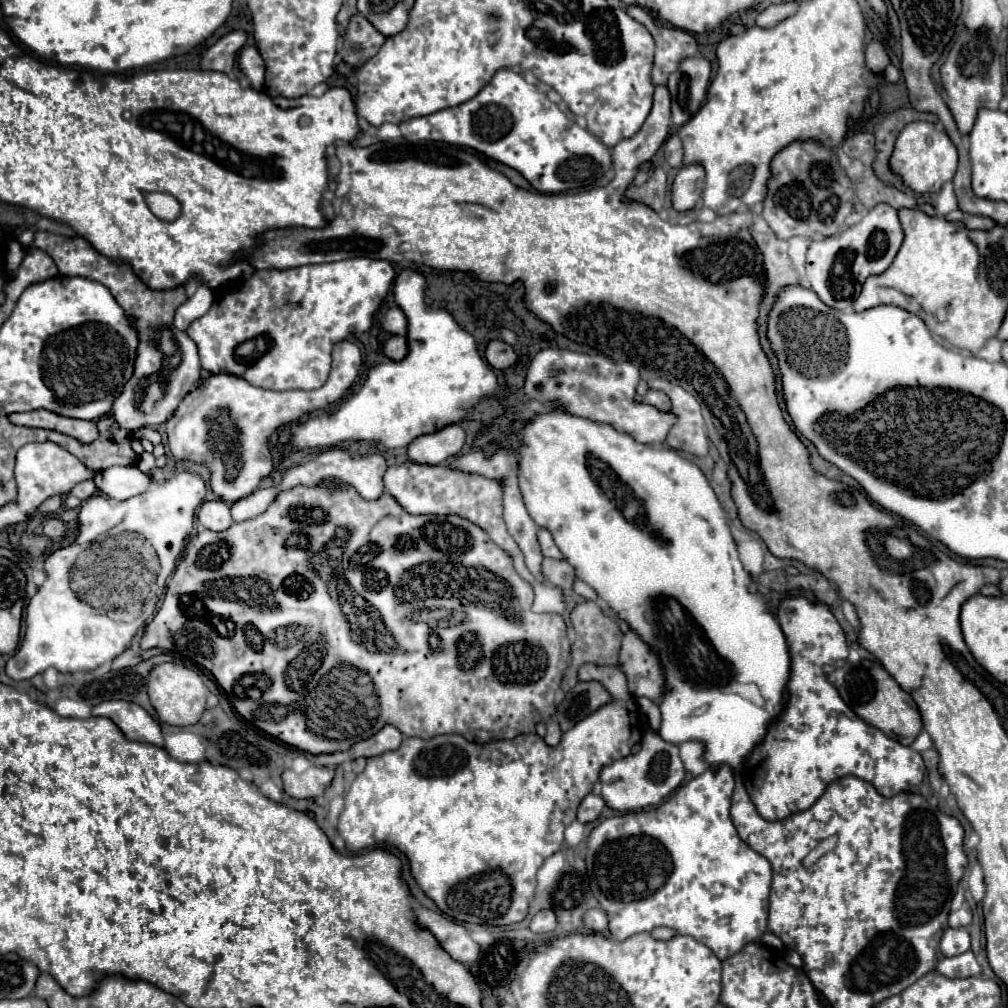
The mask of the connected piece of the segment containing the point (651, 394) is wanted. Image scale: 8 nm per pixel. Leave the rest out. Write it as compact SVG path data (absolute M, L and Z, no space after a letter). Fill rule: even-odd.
M649 390L645 396L643 396L643 404L651 404L651 406L657 406L659 410L669 410L669 398L663 394L663 392L659 392L659 390Z

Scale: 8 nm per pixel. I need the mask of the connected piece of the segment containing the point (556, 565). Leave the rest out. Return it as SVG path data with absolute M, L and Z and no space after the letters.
M545 558L545 576L553 586L559 586L563 590L571 590L575 582L575 568L565 560L555 560L555 558Z

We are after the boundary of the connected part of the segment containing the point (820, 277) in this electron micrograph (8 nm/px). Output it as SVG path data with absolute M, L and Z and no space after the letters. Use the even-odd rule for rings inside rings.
M877 204L855 226L837 236L813 240L807 250L807 280L811 290L831 308L845 308L845 300L855 300L867 276L881 274L889 268L901 248L899 214L889 204Z

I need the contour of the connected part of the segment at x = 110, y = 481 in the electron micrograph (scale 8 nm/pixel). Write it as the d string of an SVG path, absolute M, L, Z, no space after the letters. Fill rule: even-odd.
M113 466L95 476L95 484L113 500L127 500L151 486L151 476L137 466Z

